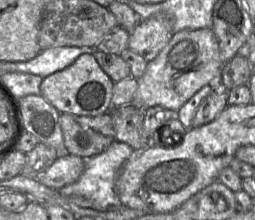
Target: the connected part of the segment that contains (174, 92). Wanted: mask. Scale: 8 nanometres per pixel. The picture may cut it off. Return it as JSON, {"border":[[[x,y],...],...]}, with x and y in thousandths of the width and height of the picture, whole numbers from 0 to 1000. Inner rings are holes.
{"border":[[[827,127],[682,145],[647,214],[580,282],[569,327],[541,359],[518,473],[557,500],[631,482],[694,509],[796,391],[855,364],[875,295],[855,186]]]}

